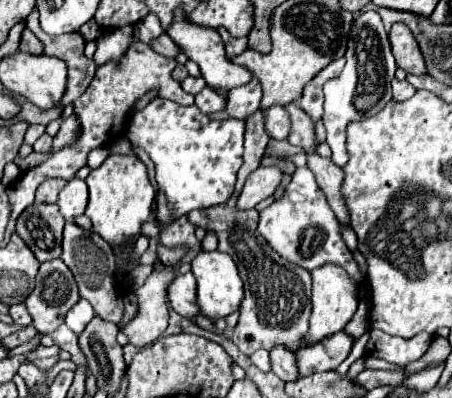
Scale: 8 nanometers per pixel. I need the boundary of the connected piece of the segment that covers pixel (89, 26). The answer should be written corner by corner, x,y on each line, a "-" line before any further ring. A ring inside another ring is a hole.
90,20
90,22
86,22
86,24
80,28
80,34
82,34
86,40
94,40
94,38
98,38
98,36
102,34
102,28
100,28
94,20

